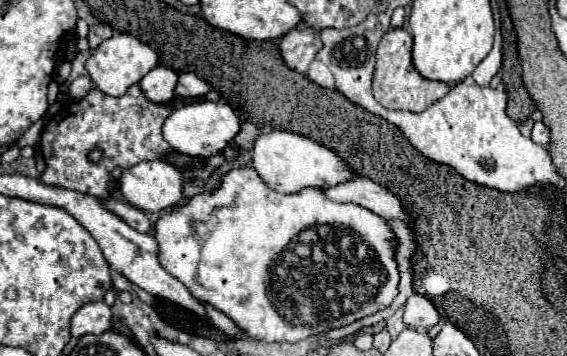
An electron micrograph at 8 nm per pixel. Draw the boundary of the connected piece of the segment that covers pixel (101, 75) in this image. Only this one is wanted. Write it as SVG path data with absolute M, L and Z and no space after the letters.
M113 34L111 38L103 40L87 58L85 68L89 72L89 78L93 80L93 84L109 94L109 96L119 96L125 94L125 90L133 84L137 84L149 70L153 70L157 66L157 54L155 50L151 50L147 44L139 42L135 36L131 34Z

